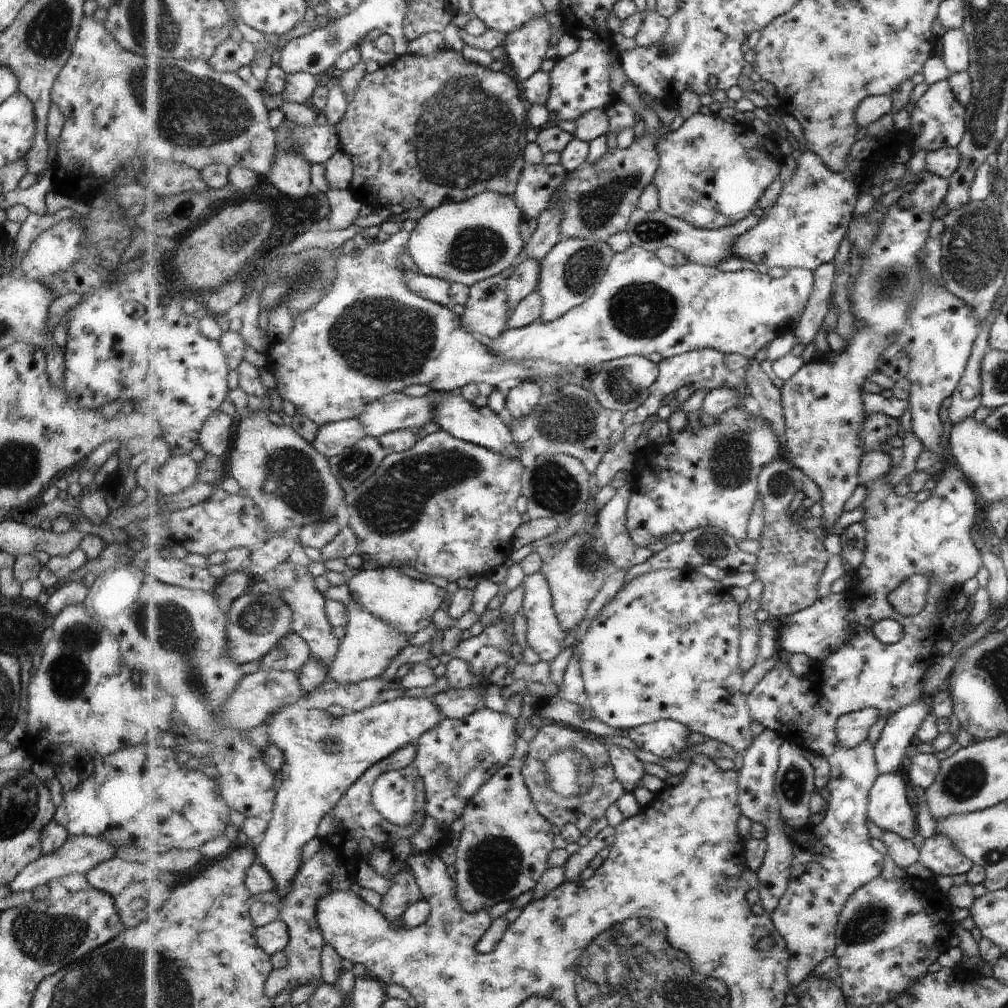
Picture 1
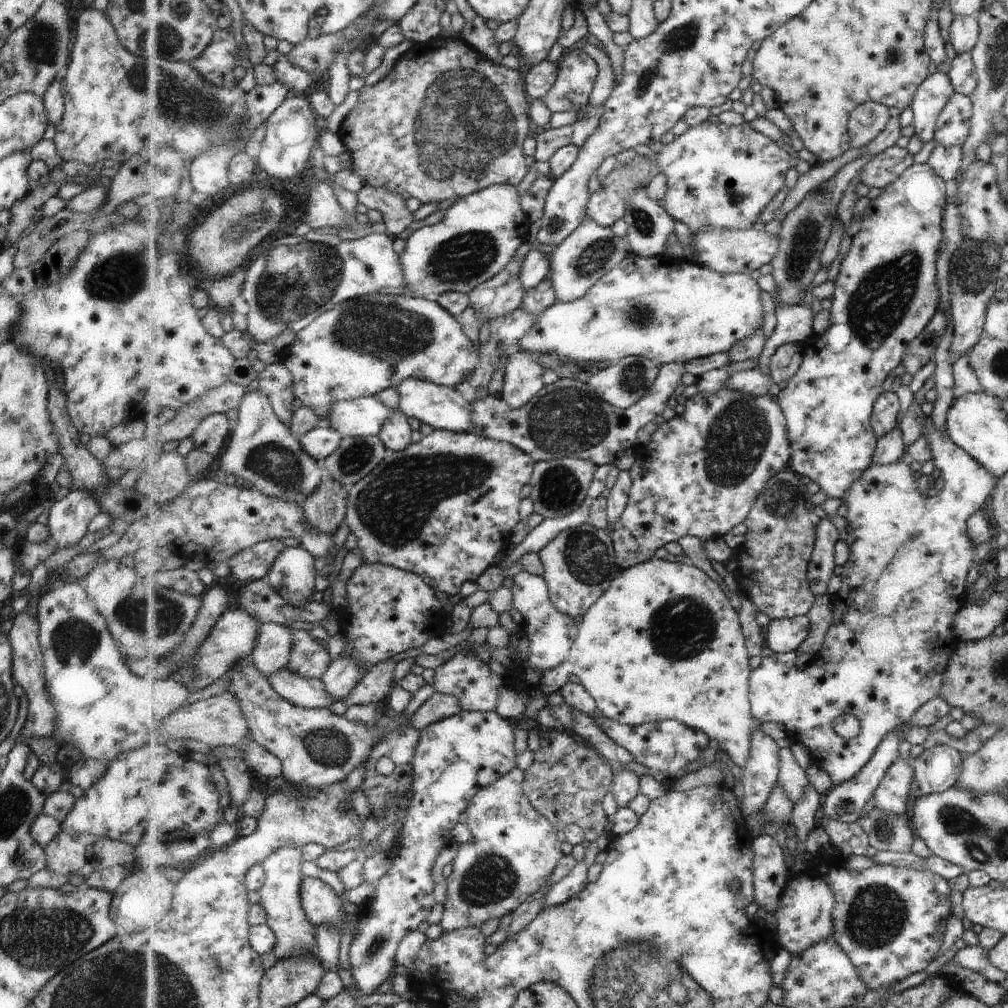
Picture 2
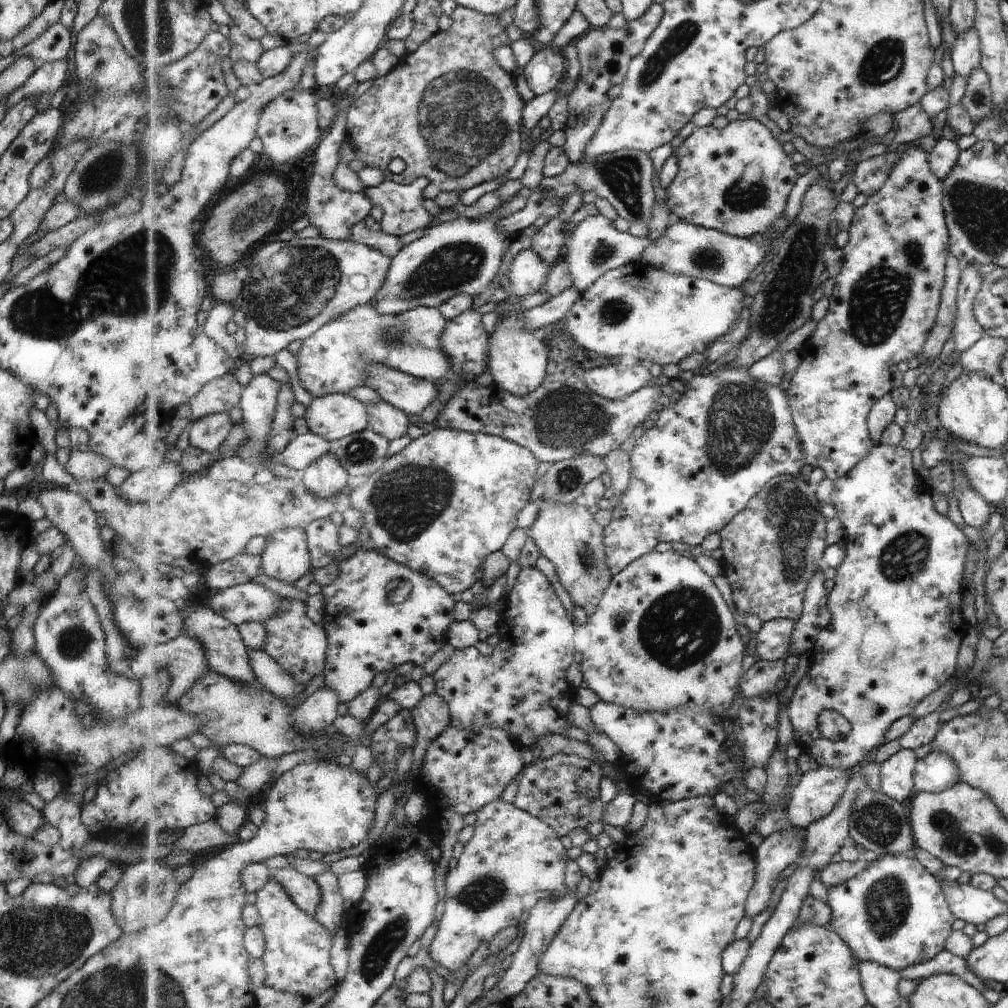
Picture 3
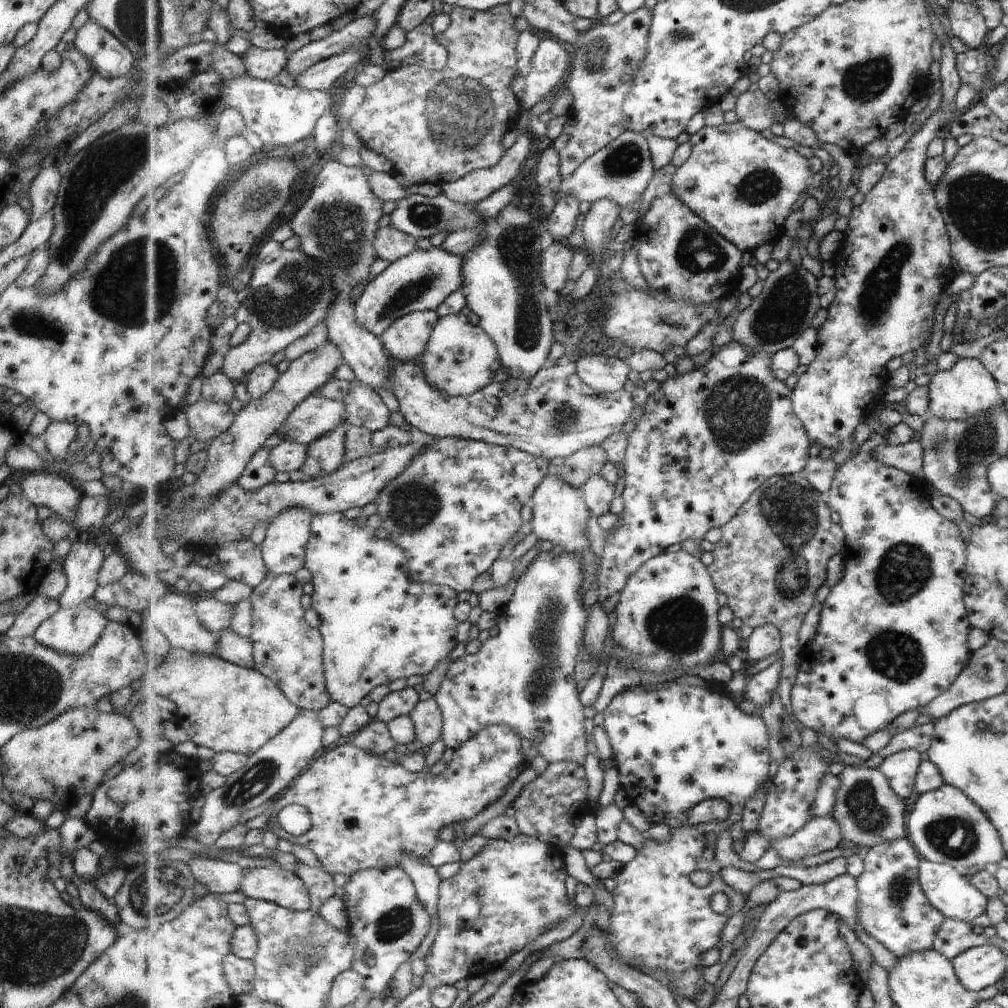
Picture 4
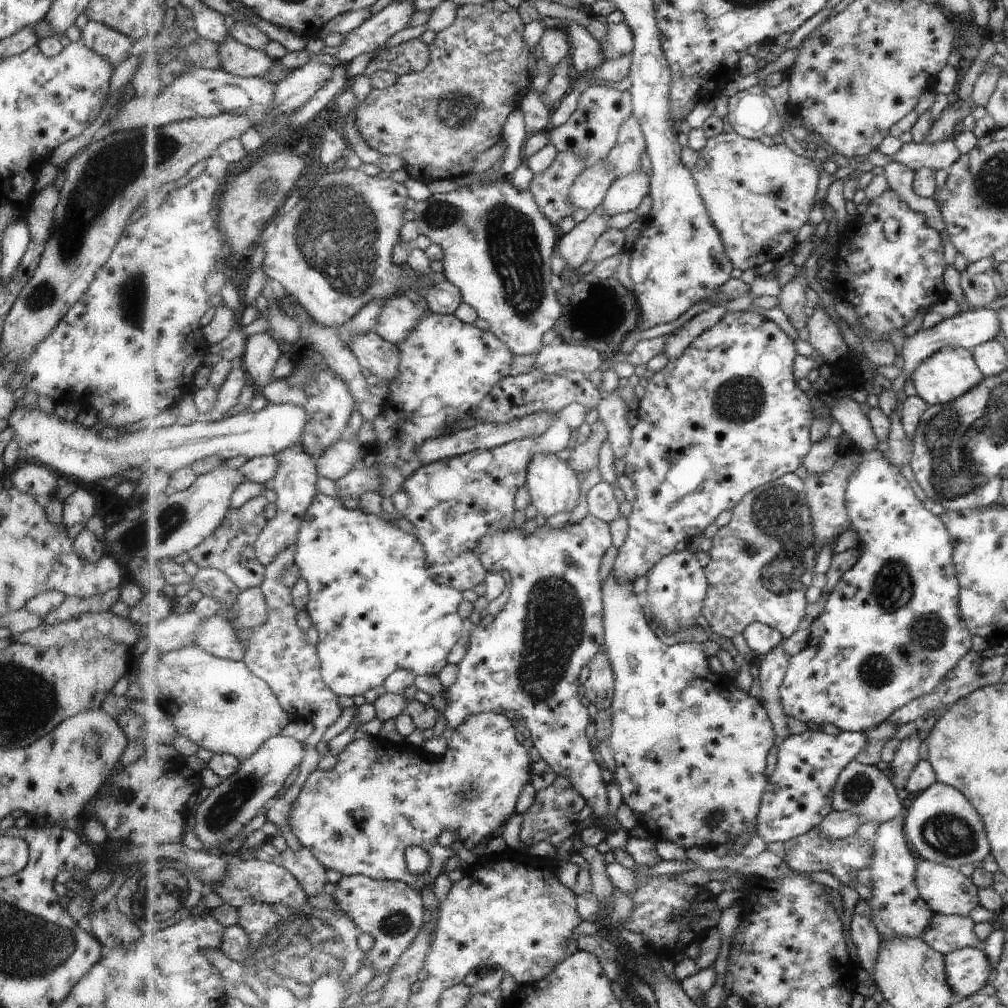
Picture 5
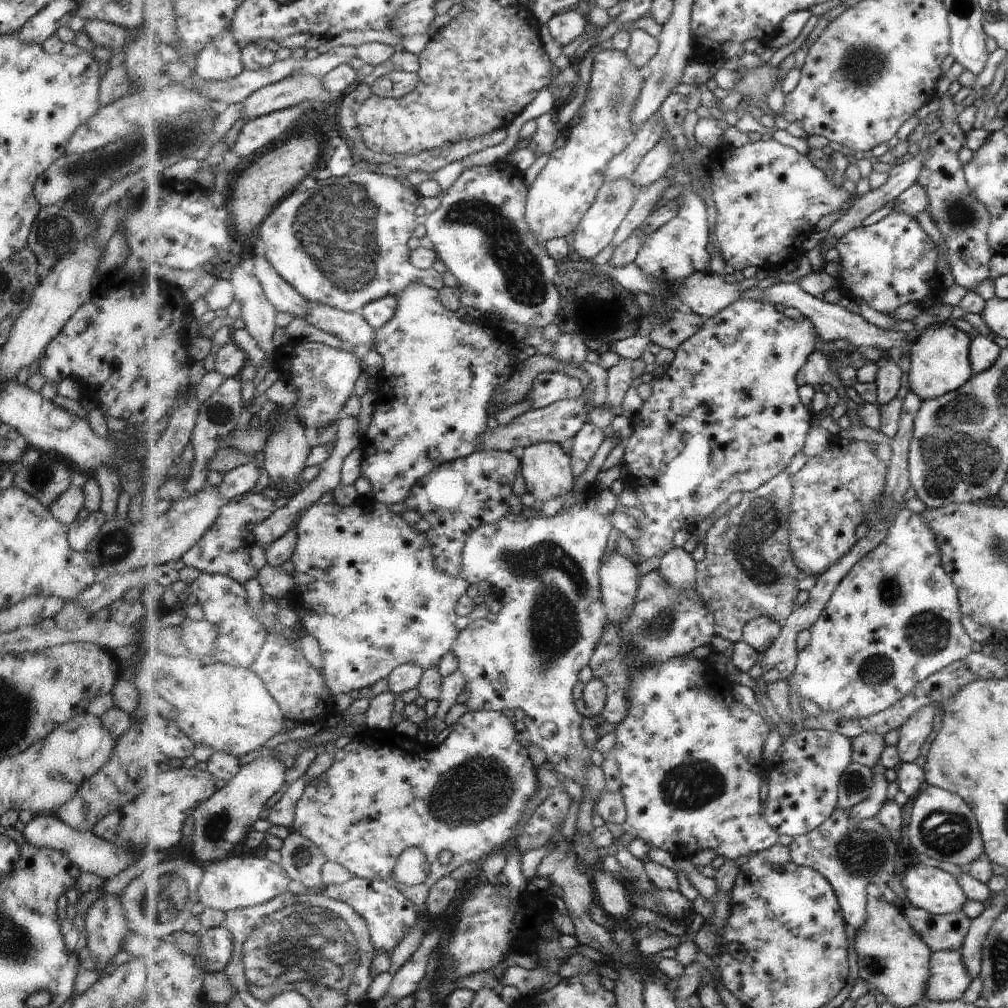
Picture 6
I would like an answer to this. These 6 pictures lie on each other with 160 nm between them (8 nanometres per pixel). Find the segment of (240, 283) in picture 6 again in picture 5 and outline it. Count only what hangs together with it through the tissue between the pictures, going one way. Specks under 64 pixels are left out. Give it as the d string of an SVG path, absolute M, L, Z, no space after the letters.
M255 333L246 337L241 360L244 361L250 381L265 388L273 379L273 368L281 358L281 348L267 333Z

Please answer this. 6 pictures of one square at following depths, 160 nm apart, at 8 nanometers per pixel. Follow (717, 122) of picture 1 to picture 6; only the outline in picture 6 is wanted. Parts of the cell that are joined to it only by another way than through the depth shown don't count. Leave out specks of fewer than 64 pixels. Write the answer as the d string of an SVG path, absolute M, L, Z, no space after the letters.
M777 140L748 142L740 148L731 145L716 150L711 156L706 170L711 177L713 200L718 217L713 227L717 237L719 252L728 270L742 271L747 266L770 272L785 270L786 266L806 254L803 242L812 234L817 222L833 212L849 208L849 199L856 199L849 190L842 190L836 179L820 170L809 159L809 154L801 154L793 146L783 146Z

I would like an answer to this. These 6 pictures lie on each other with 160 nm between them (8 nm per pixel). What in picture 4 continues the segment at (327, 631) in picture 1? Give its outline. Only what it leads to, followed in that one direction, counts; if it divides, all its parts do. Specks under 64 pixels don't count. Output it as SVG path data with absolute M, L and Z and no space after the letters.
M292 506L279 513L268 524L266 535L259 545L268 572L276 575L293 575L305 568L307 545L313 533L312 512L304 506Z

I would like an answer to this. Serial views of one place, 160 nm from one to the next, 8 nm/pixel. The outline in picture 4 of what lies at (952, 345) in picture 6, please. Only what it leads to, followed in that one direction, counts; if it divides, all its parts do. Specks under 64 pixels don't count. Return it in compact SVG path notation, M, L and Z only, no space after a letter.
M957 357L950 369L937 370L930 376L927 386L932 416L946 421L980 417L981 413L996 412L1003 404L997 392L996 379L977 359L971 357Z

